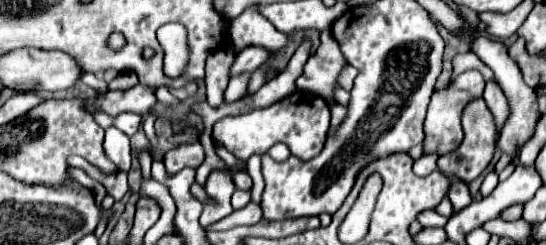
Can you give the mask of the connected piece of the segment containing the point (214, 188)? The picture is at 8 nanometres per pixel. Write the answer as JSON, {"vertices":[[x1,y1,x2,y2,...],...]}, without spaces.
{"vertices":[[214,170,208,176,208,180,204,186,206,196,212,198,216,204,202,204,202,214,200,214,200,224,206,228,208,224,214,224,218,220,222,220,224,216,232,214,234,208,230,204,230,196,234,192,234,182,230,178,228,172,220,172]]}

